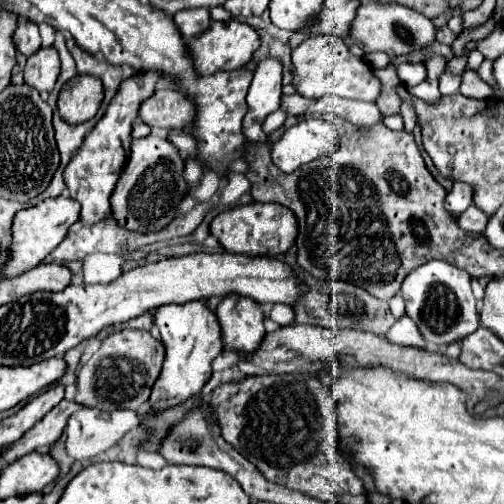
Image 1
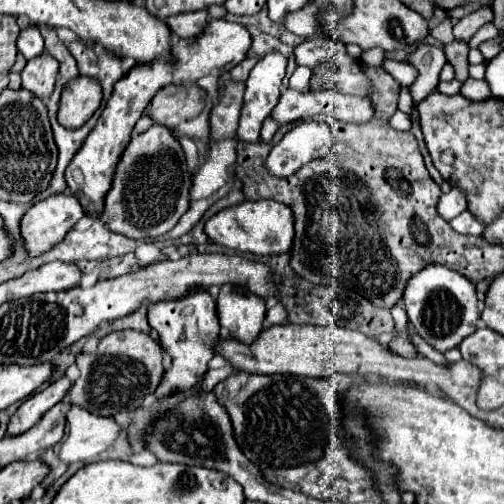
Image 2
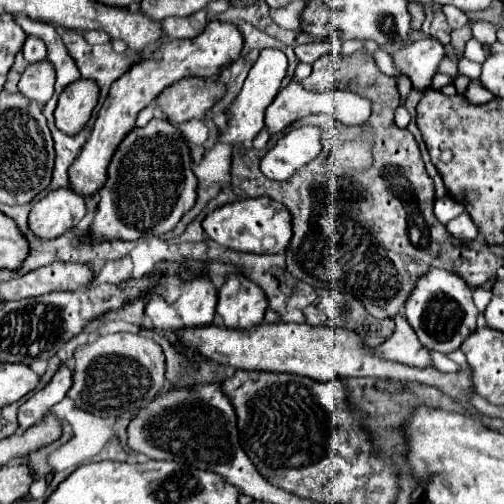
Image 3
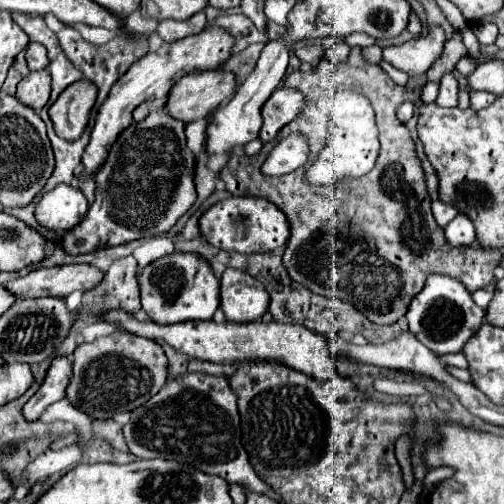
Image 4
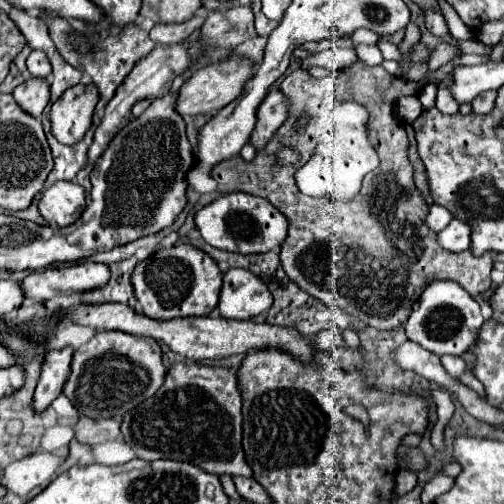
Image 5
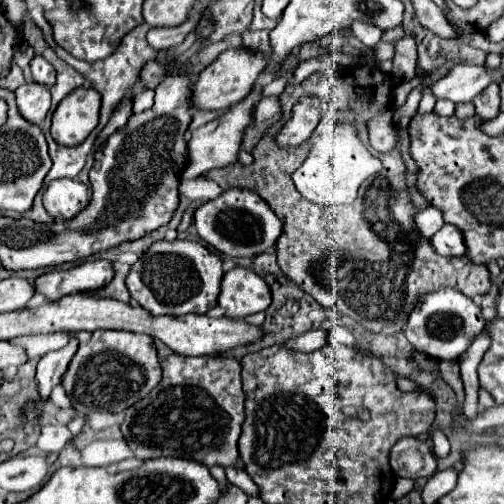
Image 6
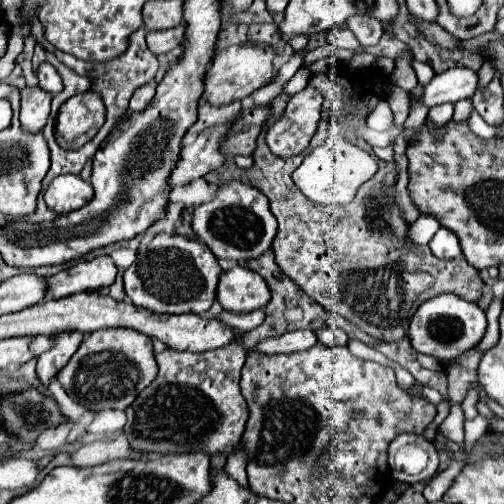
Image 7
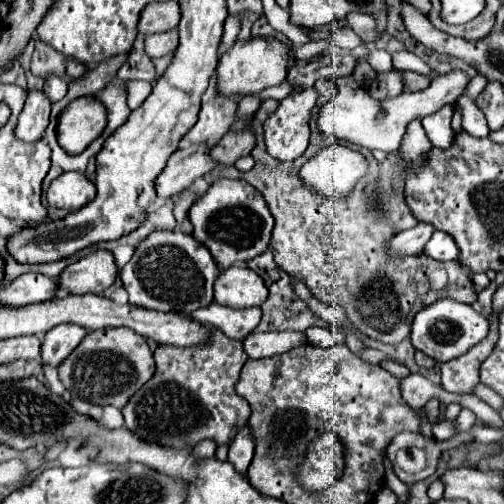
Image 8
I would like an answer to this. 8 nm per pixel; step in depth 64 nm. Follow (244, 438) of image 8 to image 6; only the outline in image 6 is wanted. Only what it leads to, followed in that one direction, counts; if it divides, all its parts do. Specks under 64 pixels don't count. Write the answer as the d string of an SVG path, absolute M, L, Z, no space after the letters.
M226 468L226 476L228 482L234 484L236 488L240 488L242 492L246 492L248 496L260 496L260 490L256 488L256 484L250 480L250 476L244 470L236 470L236 468Z

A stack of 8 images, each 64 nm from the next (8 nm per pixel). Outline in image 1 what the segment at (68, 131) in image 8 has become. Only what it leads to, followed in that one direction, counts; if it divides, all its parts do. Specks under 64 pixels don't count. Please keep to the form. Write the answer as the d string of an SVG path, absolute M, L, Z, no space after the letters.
M74 76L64 84L58 98L60 116L68 124L82 124L96 116L104 98L104 88L96 76Z

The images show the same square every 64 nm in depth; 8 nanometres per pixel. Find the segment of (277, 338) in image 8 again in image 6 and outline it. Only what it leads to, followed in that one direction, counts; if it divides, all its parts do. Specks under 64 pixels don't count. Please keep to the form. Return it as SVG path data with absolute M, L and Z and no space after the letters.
M320 328L320 330L312 330L312 332L306 332L298 338L290 338L284 346L292 348L292 350L302 350L302 352L310 352L310 350L318 350L322 346L328 344L328 330Z

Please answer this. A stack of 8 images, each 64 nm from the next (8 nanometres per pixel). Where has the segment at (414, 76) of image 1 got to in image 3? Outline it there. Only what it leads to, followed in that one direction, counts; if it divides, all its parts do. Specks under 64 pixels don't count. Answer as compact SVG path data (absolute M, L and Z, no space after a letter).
M378 48L378 50L376 50L376 54L374 54L374 60L376 60L378 68L380 68L384 74L388 74L388 76L394 76L394 78L402 76L402 74L400 74L400 70L398 70L398 68L392 64L392 56L390 56L388 52L384 52L382 48Z

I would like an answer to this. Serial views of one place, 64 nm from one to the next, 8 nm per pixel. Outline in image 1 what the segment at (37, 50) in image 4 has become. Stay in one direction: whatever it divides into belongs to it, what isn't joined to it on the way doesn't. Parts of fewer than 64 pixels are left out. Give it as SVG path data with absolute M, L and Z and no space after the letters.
M30 20L16 26L16 32L12 34L12 40L14 40L16 48L18 48L24 56L32 56L32 54L42 46L38 24L34 24L34 22L30 22Z

